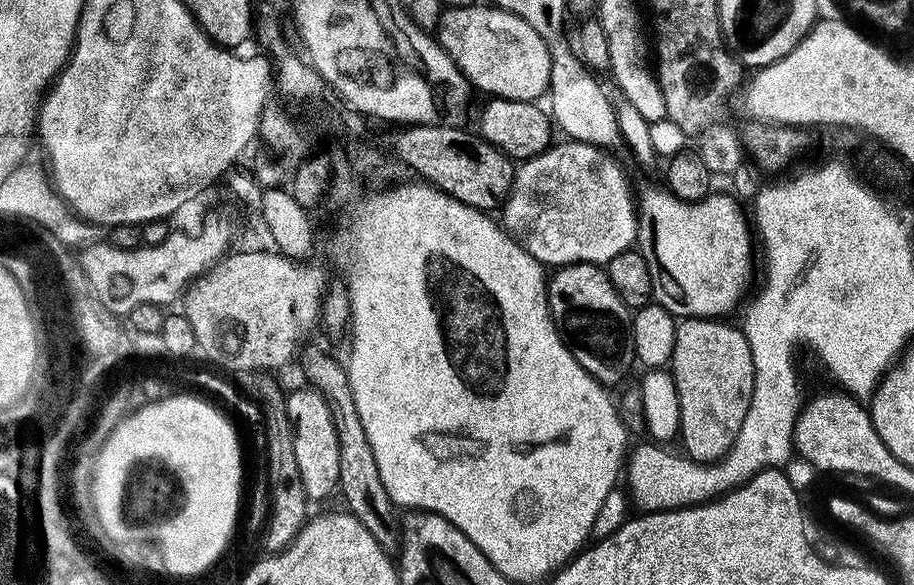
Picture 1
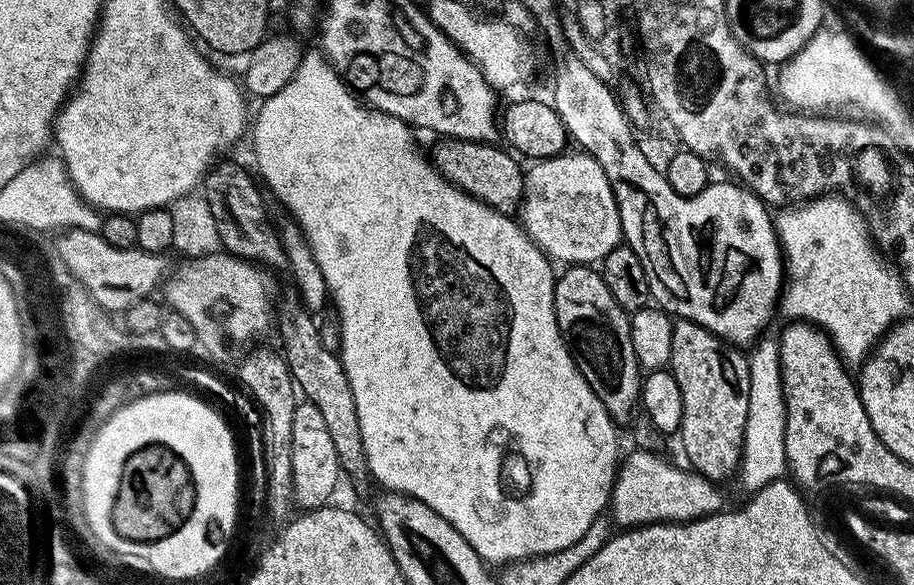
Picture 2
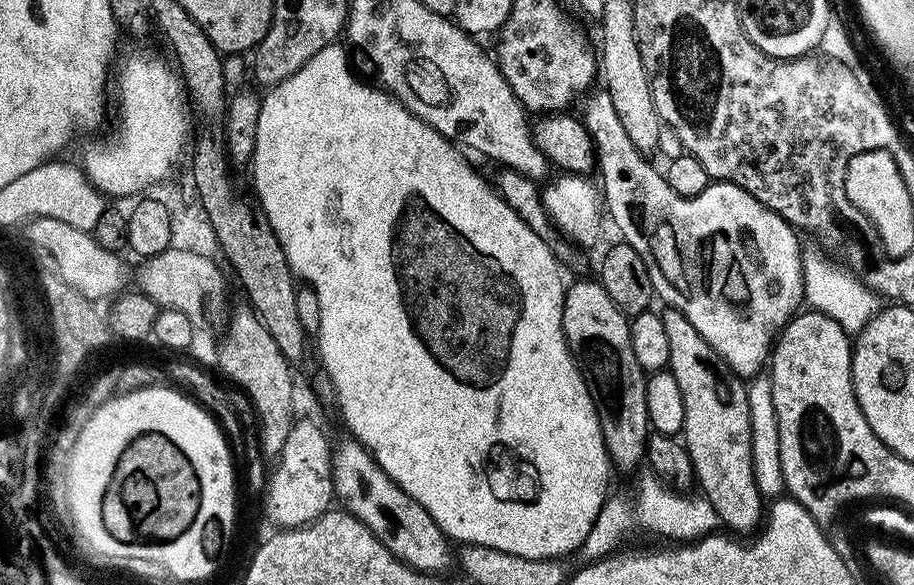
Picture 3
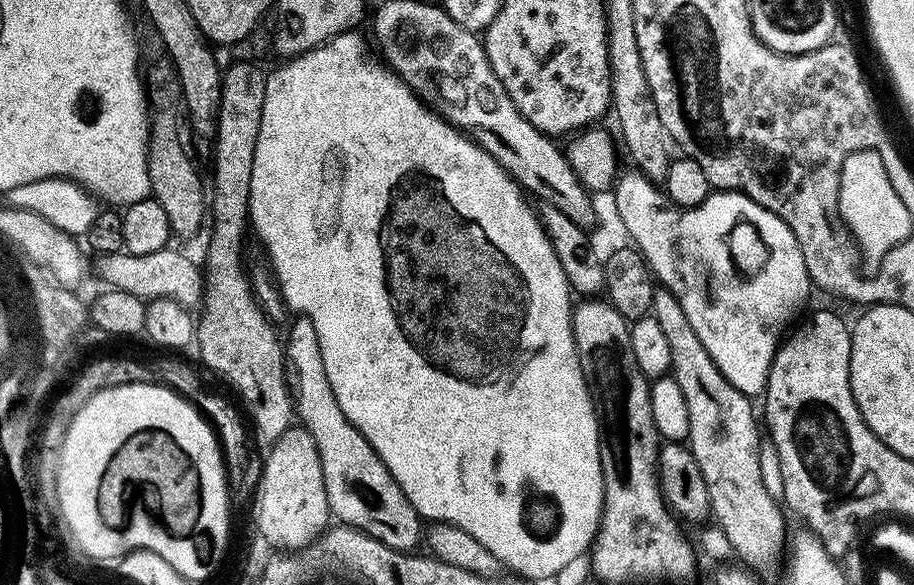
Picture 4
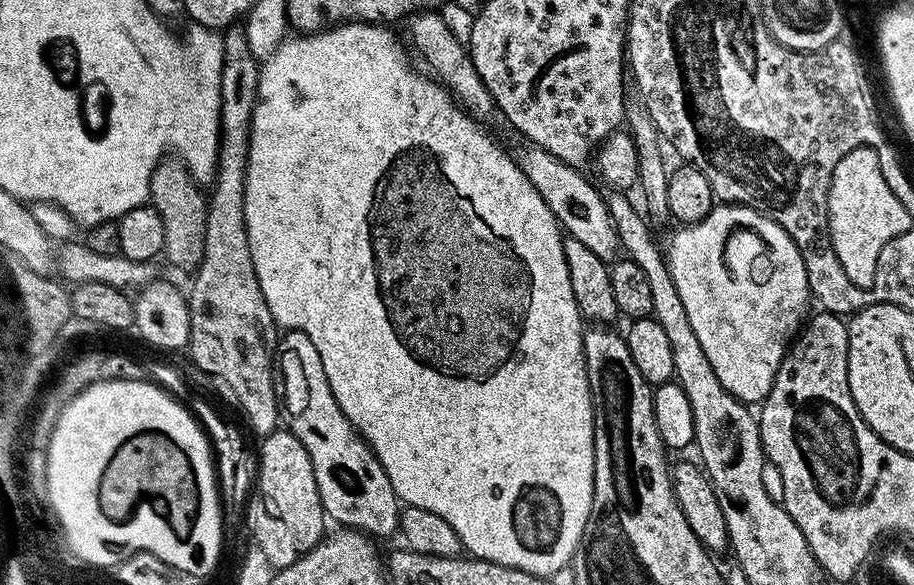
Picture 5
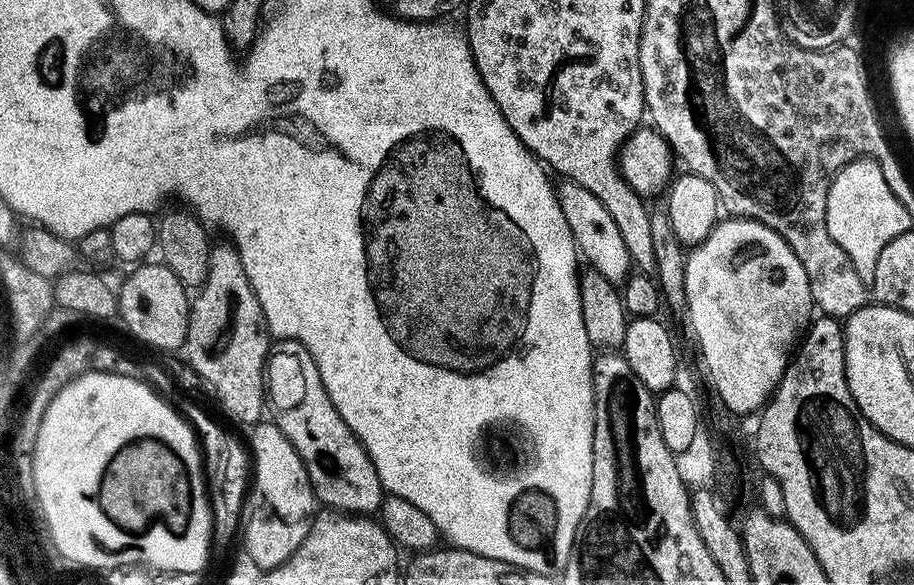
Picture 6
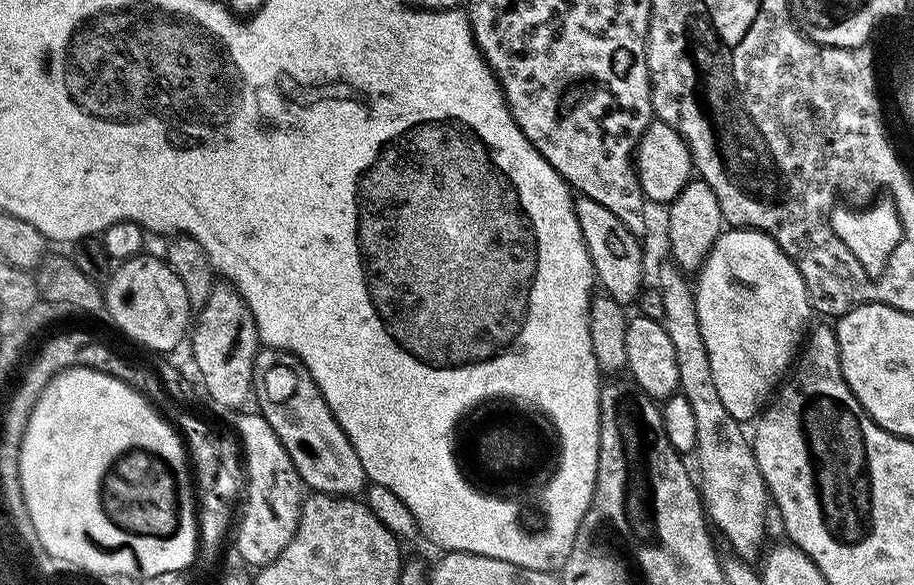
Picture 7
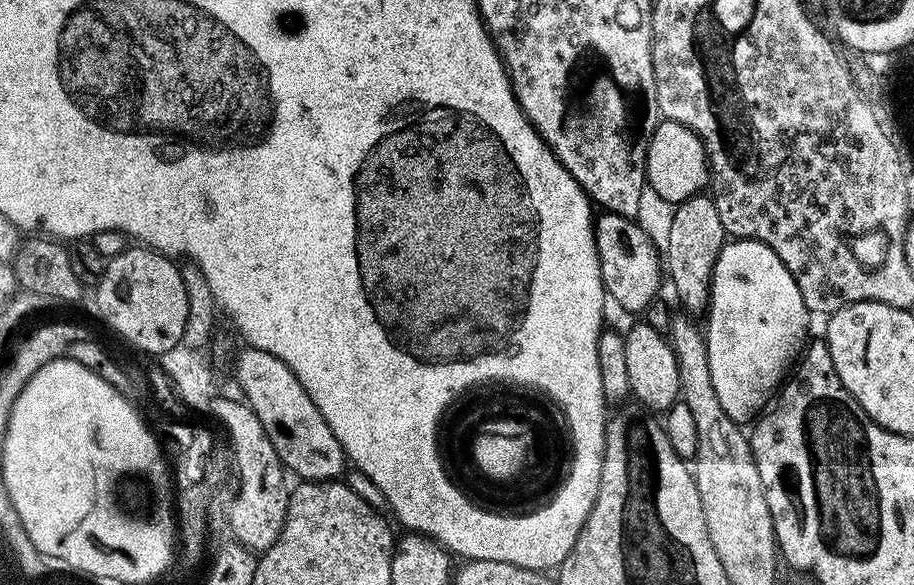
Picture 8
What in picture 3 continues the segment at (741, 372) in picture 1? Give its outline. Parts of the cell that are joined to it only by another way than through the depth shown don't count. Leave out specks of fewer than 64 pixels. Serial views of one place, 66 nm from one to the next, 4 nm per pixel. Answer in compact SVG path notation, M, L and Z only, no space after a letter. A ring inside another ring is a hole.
M675 310L663 313L668 343L668 368L682 390L682 443L692 459L695 483L718 514L721 525L736 534L755 529L766 512L752 465L752 423L748 389L741 377L726 367L706 338Z

